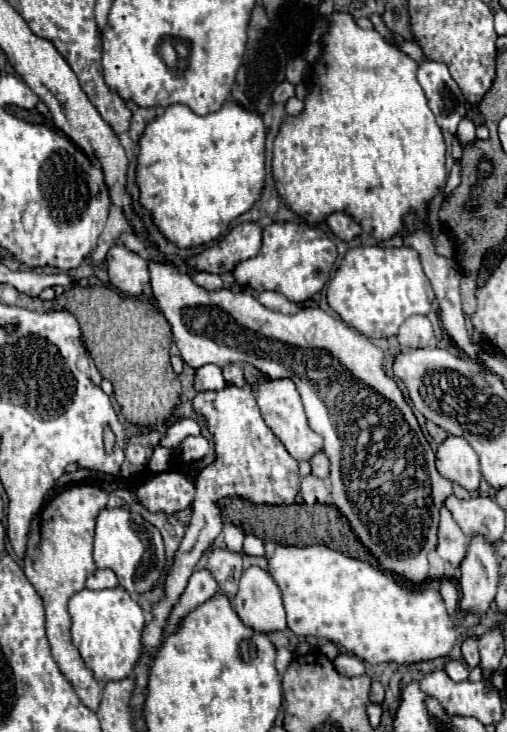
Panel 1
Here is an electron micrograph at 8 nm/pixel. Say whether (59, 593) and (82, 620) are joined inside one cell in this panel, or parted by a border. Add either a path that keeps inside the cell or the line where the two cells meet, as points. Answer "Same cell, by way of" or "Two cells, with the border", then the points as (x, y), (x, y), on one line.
Two cells, with the border (85, 588), (77, 592), (68, 603), (68, 611), (72, 622), (71, 636), (73, 644), (77, 647), (83, 662), (93, 671), (94, 677), (103, 684)

